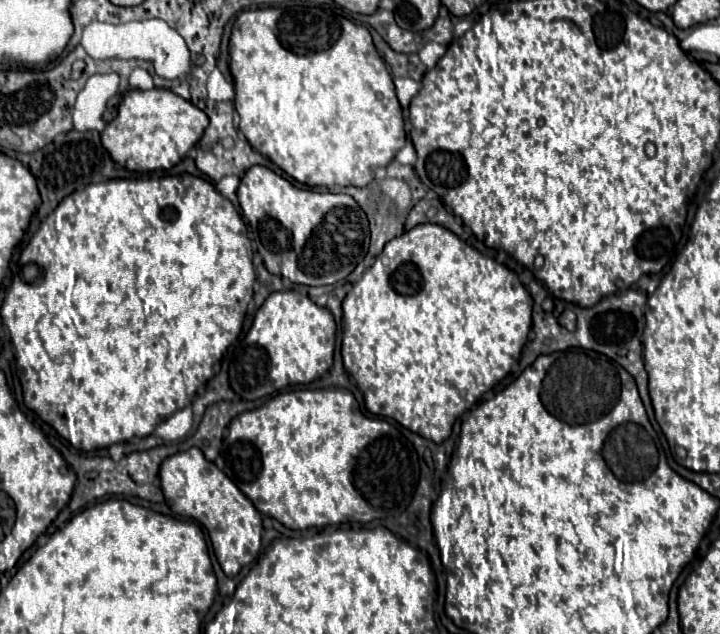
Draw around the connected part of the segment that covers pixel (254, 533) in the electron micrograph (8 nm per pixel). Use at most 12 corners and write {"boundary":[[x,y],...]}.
{"boundary":[[199,448],[161,464],[169,508],[201,522],[229,578],[261,514]]}

